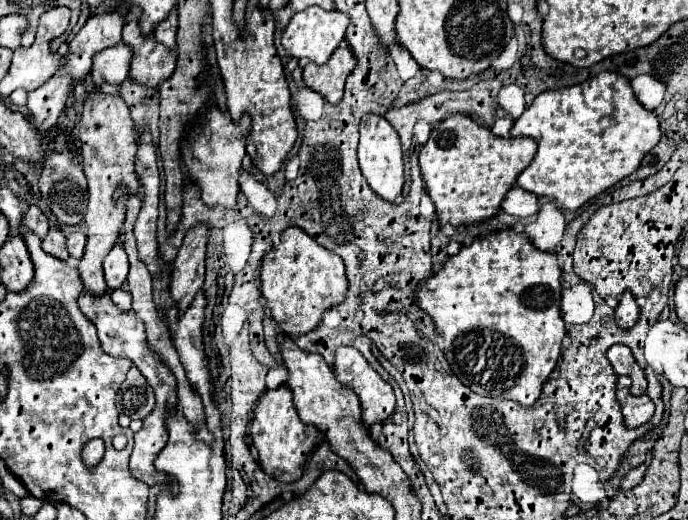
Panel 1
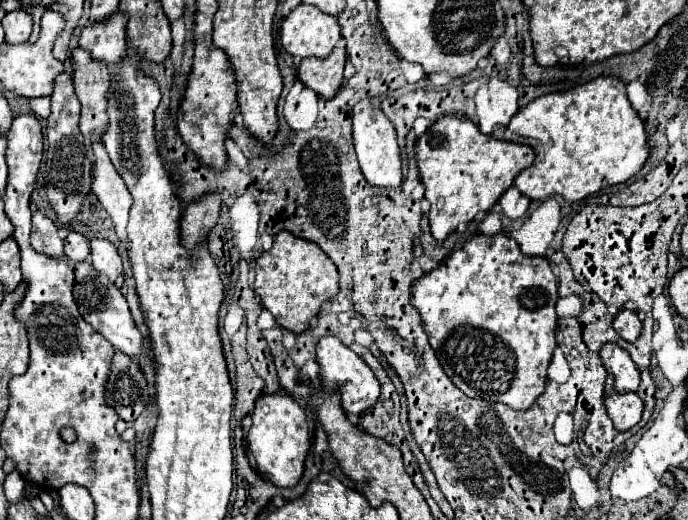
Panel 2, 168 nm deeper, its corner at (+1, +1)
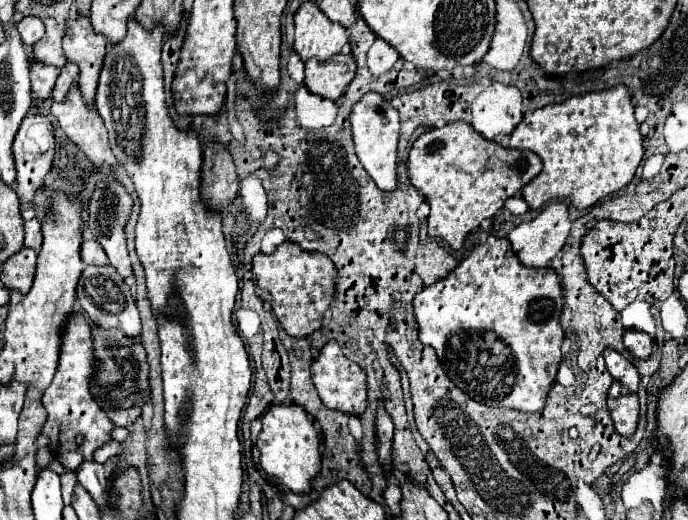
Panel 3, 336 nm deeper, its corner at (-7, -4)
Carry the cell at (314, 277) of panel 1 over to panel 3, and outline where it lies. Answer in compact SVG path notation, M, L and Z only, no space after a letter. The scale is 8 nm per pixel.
M285 240L273 254L255 254L253 274L263 298L271 304L277 320L293 338L307 338L321 328L323 314L335 296L335 266L327 256L305 252L295 242Z

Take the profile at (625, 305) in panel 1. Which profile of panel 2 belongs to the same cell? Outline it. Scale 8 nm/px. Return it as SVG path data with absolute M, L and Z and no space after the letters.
M621 309L613 321L615 331L625 339L625 341L635 341L641 333L641 319L637 317L635 311L631 309Z

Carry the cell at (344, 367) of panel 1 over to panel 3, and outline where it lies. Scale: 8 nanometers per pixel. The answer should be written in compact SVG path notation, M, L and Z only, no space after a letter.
M329 340L321 348L319 356L311 364L311 374L313 374L315 388L327 408L339 410L345 414L353 414L353 416L361 416L365 412L365 408L367 408L365 372L341 352L341 346L337 344L337 340Z

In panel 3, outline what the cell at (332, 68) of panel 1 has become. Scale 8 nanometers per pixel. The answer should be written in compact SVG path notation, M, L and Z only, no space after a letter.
M337 54L329 62L311 58L305 62L305 86L309 92L329 100L337 100L355 76L355 60L351 54Z

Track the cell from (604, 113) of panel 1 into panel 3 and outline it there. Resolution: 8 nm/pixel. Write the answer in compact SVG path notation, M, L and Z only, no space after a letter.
M619 84L525 114L511 134L509 148L531 150L543 162L539 176L521 192L531 208L537 210L549 200L565 198L577 210L585 210L631 182L643 158L643 136L633 116L629 92Z

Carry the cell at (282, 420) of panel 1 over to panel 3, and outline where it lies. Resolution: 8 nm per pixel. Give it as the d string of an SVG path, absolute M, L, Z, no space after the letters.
M281 404L271 406L263 418L263 430L257 438L257 448L261 452L261 466L269 476L275 476L285 484L291 492L307 494L311 490L311 480L321 470L321 454L319 454L319 438L313 424L307 418L307 412L297 404Z

